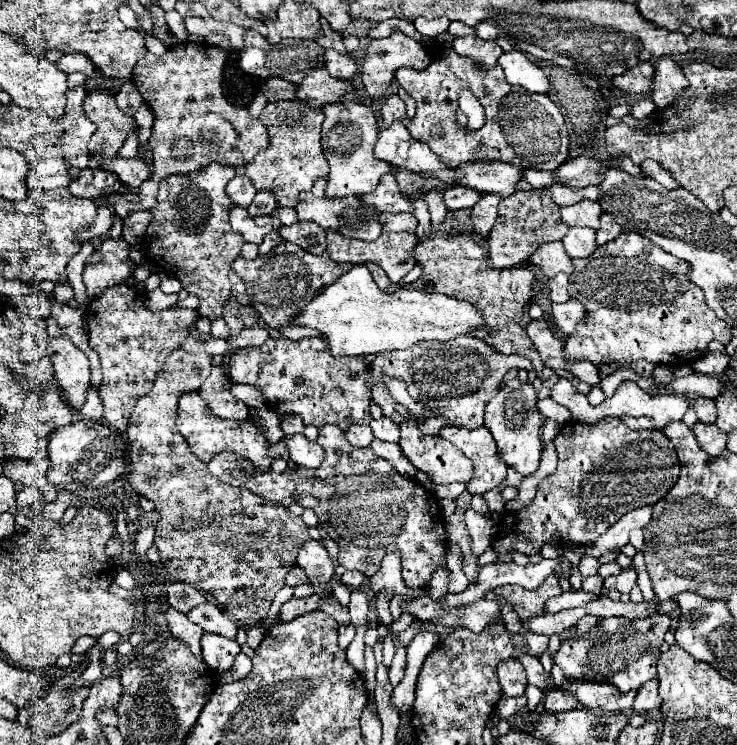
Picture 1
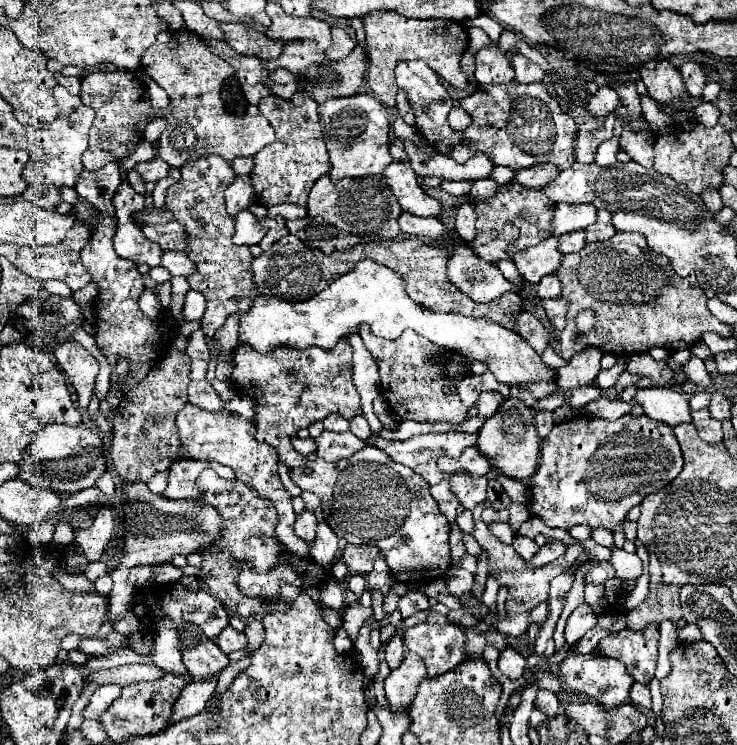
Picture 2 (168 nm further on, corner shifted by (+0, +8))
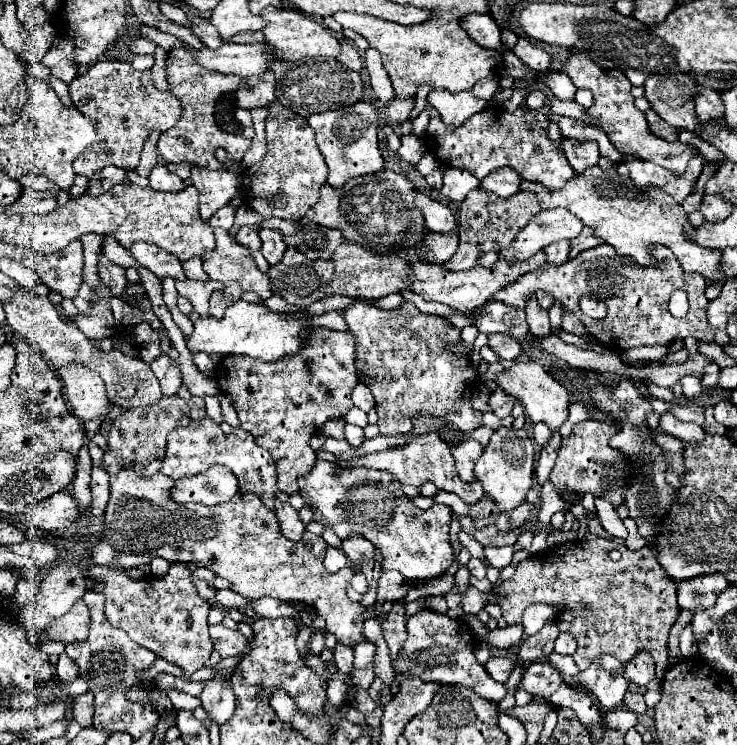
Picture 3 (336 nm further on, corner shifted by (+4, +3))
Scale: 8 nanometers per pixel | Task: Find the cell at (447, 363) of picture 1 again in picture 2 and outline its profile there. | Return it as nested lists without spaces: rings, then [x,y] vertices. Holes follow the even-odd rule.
[[[482,392],[480,394],[480,400],[478,400],[478,408],[480,408],[478,416],[480,418],[494,416],[498,412],[498,408],[500,408],[502,402],[504,402],[504,396],[502,394],[498,394],[498,392]]]

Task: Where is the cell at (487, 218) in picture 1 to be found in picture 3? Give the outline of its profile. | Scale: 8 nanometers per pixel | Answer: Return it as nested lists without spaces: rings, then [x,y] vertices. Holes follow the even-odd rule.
[[[428,233],[426,241],[428,241],[430,257],[436,257],[436,261],[448,261],[458,249],[460,235],[458,233]]]

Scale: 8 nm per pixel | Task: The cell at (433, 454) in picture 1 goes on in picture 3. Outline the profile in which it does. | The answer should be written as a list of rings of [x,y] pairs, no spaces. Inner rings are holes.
[[[464,441],[462,445],[452,449],[456,459],[456,473],[462,481],[474,481],[474,463],[482,455],[482,445],[476,441]]]

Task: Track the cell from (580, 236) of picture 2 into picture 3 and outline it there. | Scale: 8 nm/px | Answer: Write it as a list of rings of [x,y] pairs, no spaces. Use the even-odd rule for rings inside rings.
[[[558,241],[558,243],[552,243],[544,249],[546,253],[546,261],[548,263],[554,263],[554,265],[562,265],[564,261],[568,261],[570,257],[570,241]]]

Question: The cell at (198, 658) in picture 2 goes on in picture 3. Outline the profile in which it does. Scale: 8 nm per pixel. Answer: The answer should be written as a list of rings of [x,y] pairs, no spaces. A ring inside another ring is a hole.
[[[216,671],[210,681],[204,681],[204,689],[200,693],[202,707],[210,713],[210,717],[222,725],[228,721],[236,707],[236,697],[232,685],[222,677],[224,671]]]

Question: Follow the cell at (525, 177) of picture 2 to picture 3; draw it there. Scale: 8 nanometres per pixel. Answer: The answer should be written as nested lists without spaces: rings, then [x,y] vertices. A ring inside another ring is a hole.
[[[500,169],[496,173],[490,173],[488,177],[484,177],[484,181],[480,183],[482,189],[488,189],[492,193],[498,193],[500,197],[510,197],[514,193],[520,191],[520,183],[522,183],[522,177],[520,173],[516,173],[514,169]]]

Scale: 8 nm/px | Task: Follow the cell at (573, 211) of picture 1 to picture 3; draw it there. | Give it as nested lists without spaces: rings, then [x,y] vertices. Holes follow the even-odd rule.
[[[556,207],[550,211],[542,211],[540,215],[532,217],[532,221],[518,233],[512,249],[500,251],[500,257],[510,261],[528,259],[550,243],[578,237],[582,227],[584,223],[580,223],[578,217],[572,215],[568,209]]]

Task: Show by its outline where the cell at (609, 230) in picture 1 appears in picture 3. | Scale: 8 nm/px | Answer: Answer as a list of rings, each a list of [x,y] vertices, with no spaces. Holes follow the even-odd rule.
[[[584,227],[582,233],[580,233],[576,239],[572,239],[570,257],[576,257],[578,253],[582,253],[582,251],[586,251],[586,249],[592,249],[592,247],[598,247],[598,245],[602,245],[602,243],[604,243],[604,241],[594,235],[594,229],[592,229],[592,227]]]

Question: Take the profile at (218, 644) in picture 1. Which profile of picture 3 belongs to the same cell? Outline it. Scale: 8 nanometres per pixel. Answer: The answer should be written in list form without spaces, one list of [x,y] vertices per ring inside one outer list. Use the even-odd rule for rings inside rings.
[[[210,625],[210,639],[214,643],[214,649],[222,655],[242,655],[248,647],[246,637],[240,631],[226,629],[224,625]]]

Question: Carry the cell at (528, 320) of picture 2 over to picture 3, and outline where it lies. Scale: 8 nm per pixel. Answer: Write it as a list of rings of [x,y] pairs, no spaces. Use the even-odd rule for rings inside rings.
[[[496,333],[496,335],[488,335],[488,345],[502,357],[502,359],[518,359],[524,353],[524,347],[518,339],[504,335],[504,333]]]

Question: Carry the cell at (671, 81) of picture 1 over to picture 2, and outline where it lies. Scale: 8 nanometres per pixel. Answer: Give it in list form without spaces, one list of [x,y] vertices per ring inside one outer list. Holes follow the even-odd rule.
[[[686,62],[680,68],[680,74],[684,78],[686,90],[690,92],[692,98],[700,98],[702,96],[702,88],[708,84],[708,76],[704,72],[704,68],[698,62]]]

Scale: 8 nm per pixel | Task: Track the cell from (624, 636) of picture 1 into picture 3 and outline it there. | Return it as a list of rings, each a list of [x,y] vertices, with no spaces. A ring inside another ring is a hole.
[[[638,651],[624,667],[624,677],[634,685],[648,685],[654,679],[654,659],[648,651]]]

